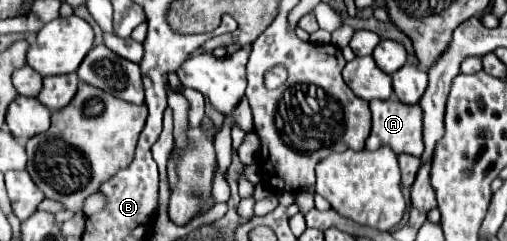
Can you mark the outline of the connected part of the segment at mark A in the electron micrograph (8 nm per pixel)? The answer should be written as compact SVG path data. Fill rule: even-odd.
M371 101L369 103L371 113L373 113L373 125L371 125L371 135L367 137L365 149L379 149L381 145L389 145L397 155L401 153L409 153L415 157L421 157L423 153L423 113L419 105L405 105L401 101Z

